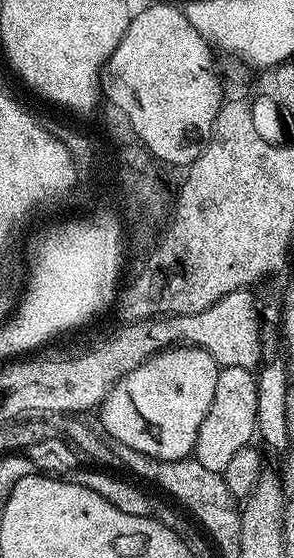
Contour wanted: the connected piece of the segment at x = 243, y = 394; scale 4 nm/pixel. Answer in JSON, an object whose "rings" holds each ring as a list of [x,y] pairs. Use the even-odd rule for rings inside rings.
{"rings":[[[223,366],[218,369],[215,380],[215,400],[199,424],[197,439],[193,445],[192,457],[203,468],[224,475],[227,463],[233,459],[239,448],[250,445],[257,434],[257,374],[247,368]]]}

